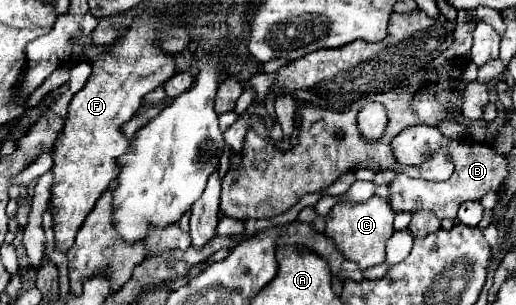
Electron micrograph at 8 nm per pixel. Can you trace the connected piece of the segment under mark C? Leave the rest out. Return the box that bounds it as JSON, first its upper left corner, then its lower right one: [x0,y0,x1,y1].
[324,197,394,269]

